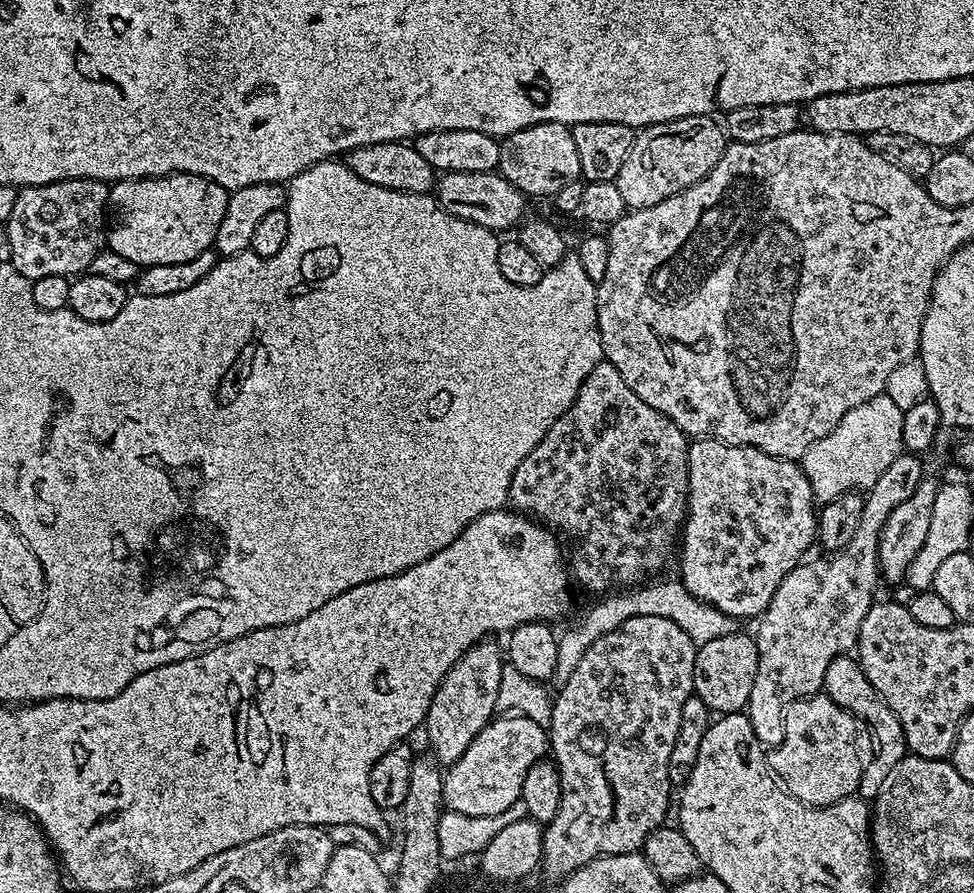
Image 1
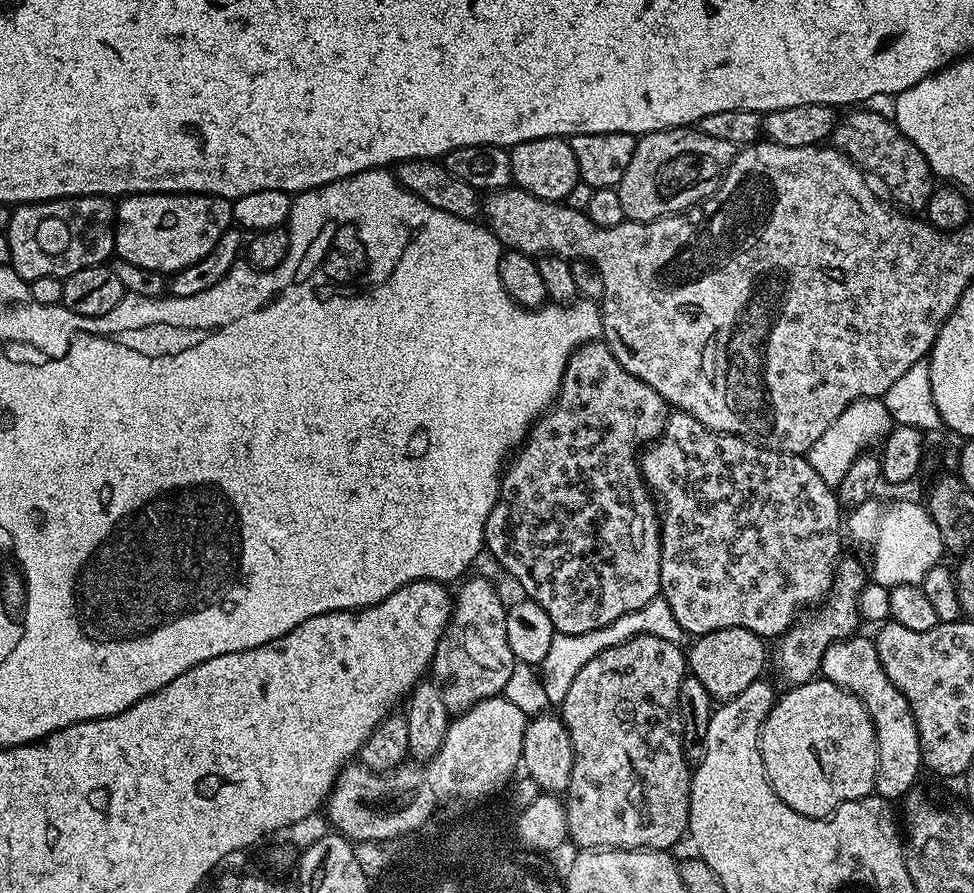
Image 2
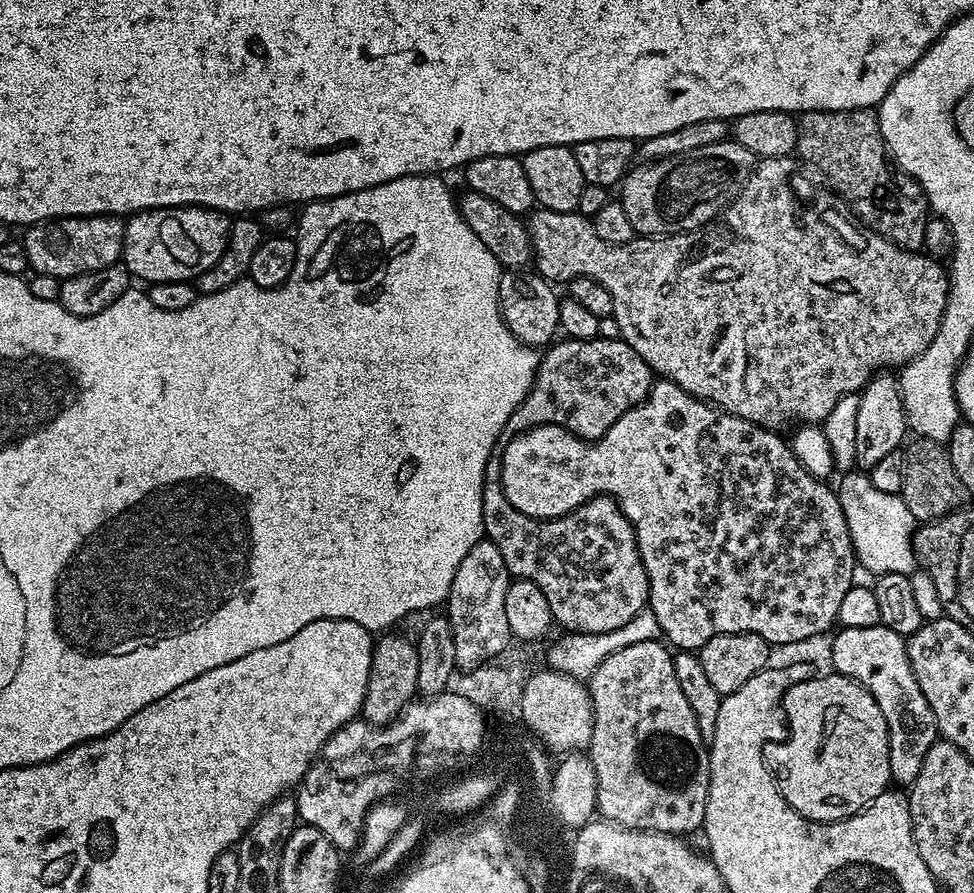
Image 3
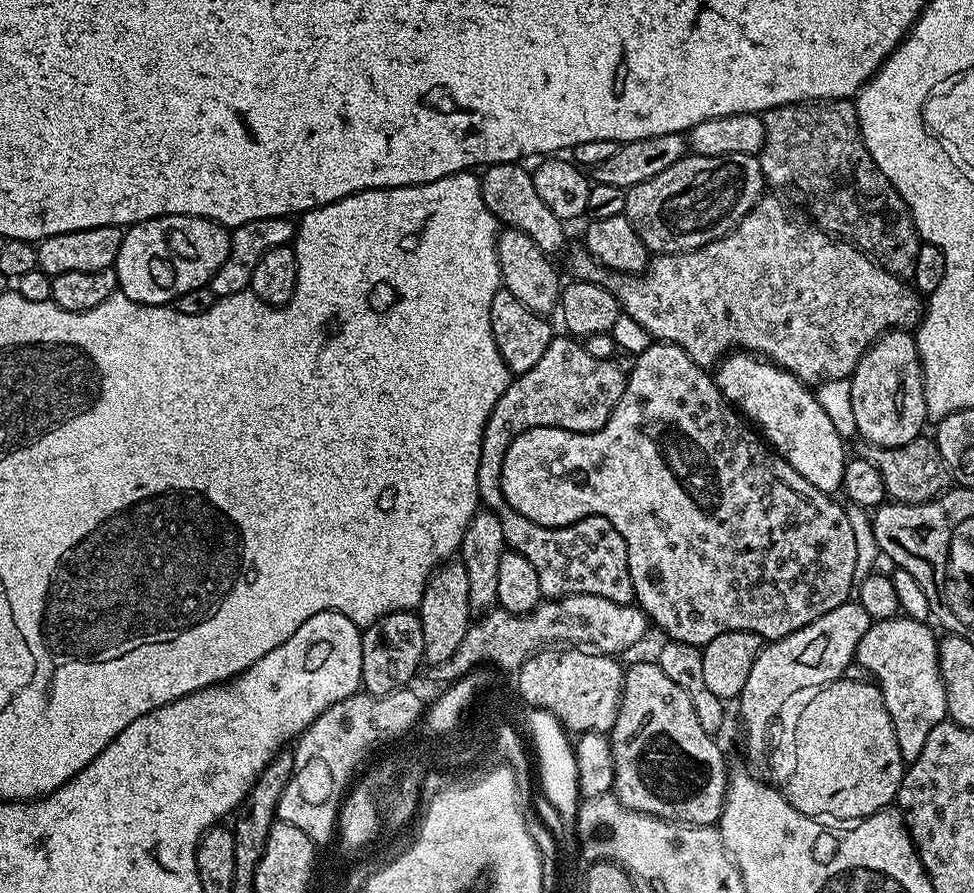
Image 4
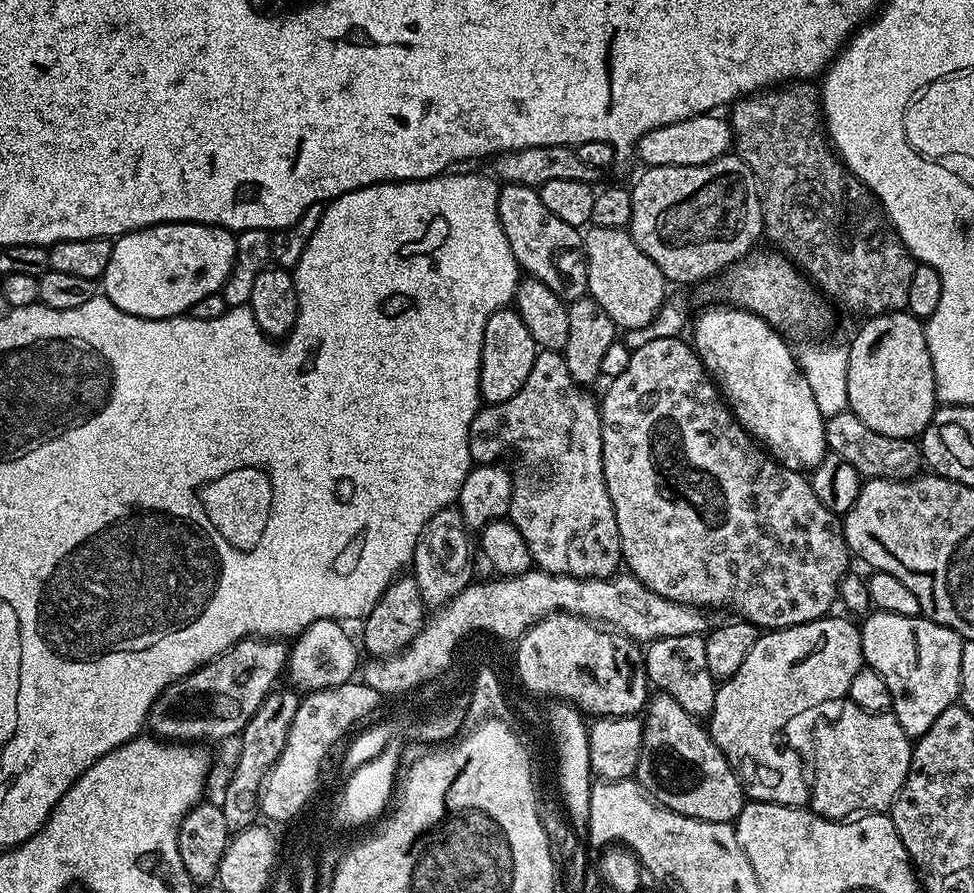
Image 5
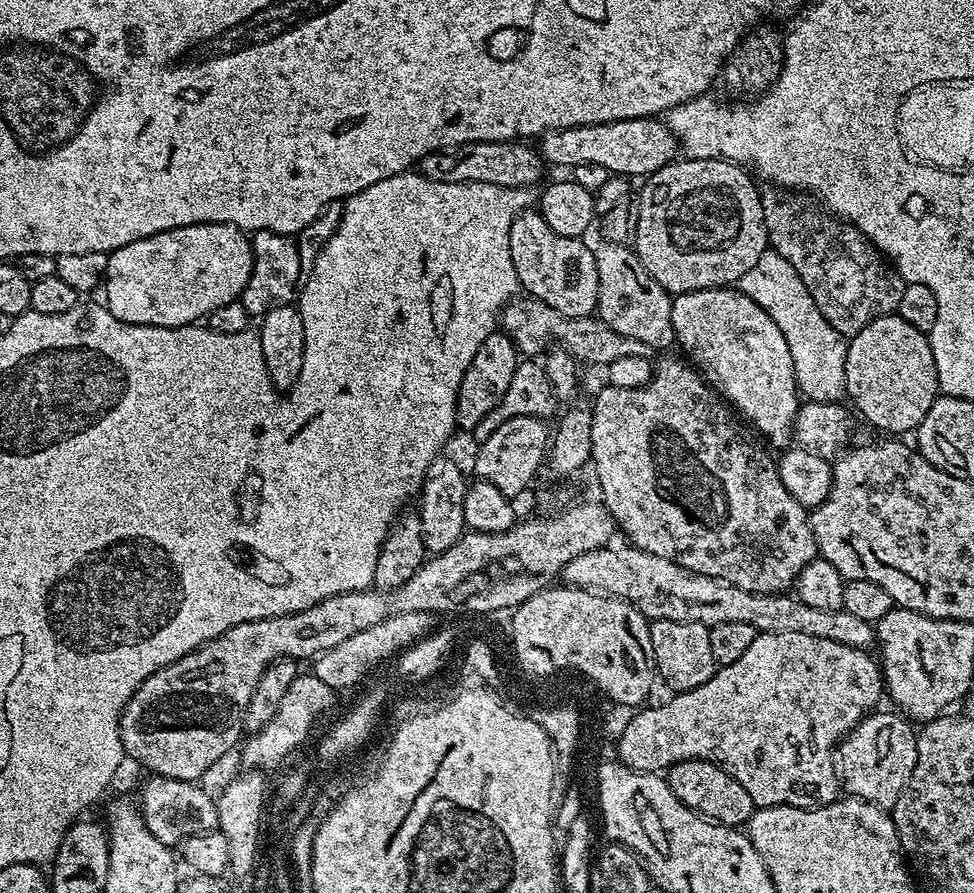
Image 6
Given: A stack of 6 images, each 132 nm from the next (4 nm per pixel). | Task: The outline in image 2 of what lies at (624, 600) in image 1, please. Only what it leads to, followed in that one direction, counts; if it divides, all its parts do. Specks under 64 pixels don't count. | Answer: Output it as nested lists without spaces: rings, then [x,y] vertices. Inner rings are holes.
[[[655,596],[642,610],[630,610],[630,614],[622,614],[622,618],[614,618],[610,626],[602,626],[598,630],[589,630],[586,634],[562,634],[557,632],[550,642],[550,651],[546,658],[538,665],[538,671],[542,678],[542,687],[546,690],[546,698],[549,705],[559,706],[564,703],[566,693],[570,690],[574,678],[578,678],[578,670],[590,662],[602,650],[610,650],[610,646],[618,646],[635,636],[657,636],[666,638],[666,642],[683,645],[686,640],[686,633],[678,624],[678,618],[674,618],[674,610],[665,602],[663,596]]]

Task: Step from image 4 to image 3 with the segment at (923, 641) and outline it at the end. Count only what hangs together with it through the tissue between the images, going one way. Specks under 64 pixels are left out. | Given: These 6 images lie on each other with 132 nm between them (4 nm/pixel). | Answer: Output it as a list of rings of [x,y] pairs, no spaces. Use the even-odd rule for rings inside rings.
[[[882,623],[874,626],[862,626],[861,628],[840,628],[837,636],[832,640],[832,664],[839,675],[850,678],[854,682],[858,682],[866,691],[872,695],[874,702],[878,702],[878,710],[882,710],[882,718],[886,718],[886,726],[888,727],[888,737],[890,738],[890,774],[892,775],[892,784],[896,786],[910,786],[918,778],[918,774],[922,770],[922,762],[926,759],[926,754],[930,754],[930,746],[934,746],[938,739],[936,731],[936,715],[934,710],[930,708],[930,702],[926,702],[926,694],[922,694],[922,686],[918,686],[918,678],[914,676],[914,670],[910,664],[908,657],[908,641],[905,637],[894,634],[894,630],[890,630]]]

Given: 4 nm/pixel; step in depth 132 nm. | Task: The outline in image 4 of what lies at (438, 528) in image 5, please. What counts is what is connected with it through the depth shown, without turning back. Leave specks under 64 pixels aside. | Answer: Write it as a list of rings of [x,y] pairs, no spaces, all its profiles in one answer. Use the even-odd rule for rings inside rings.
[[[453,558],[440,565],[426,582],[426,590],[422,594],[422,602],[418,609],[421,620],[424,660],[435,666],[454,658],[454,650],[462,646],[462,638],[466,638],[468,626],[474,613],[467,596],[470,589],[467,568],[459,559]]]

